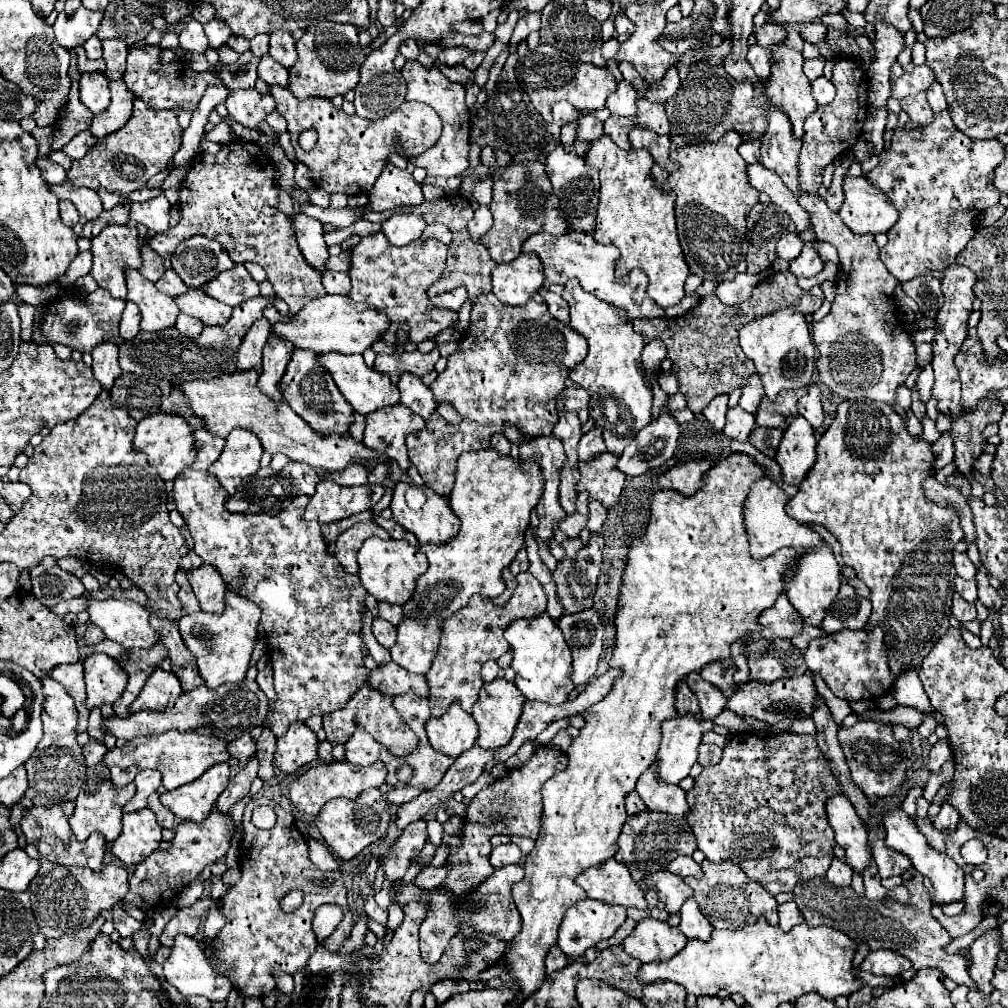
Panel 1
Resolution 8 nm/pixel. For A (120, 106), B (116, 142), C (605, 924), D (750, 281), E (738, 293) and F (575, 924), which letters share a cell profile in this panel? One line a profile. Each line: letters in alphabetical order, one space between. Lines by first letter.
A
B
C F
D E

